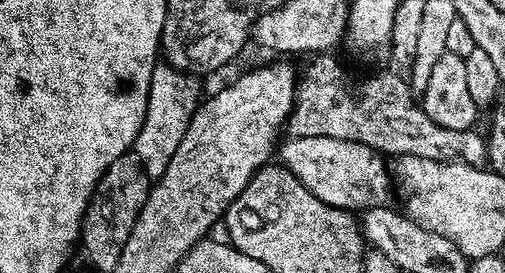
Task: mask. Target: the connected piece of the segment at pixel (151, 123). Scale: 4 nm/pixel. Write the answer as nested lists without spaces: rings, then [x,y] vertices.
[[[158,63],[152,71],[146,117],[132,150],[151,180],[159,179],[166,171],[166,166],[177,152],[193,114],[199,107],[202,94],[197,79],[191,72],[179,71],[165,63]]]

